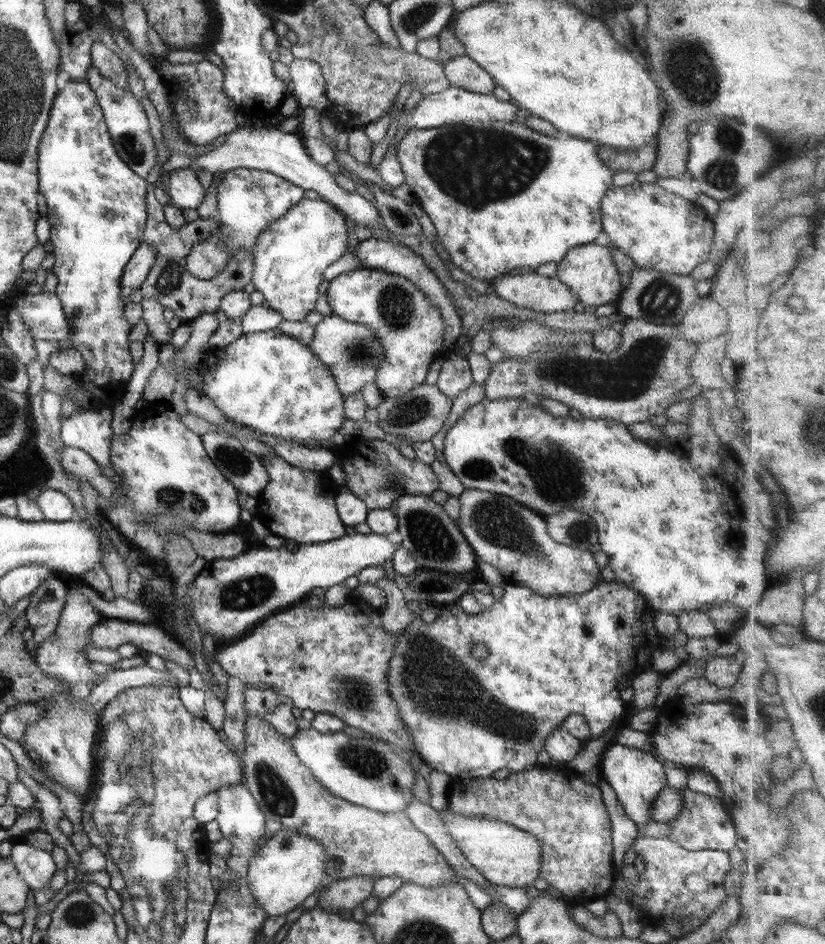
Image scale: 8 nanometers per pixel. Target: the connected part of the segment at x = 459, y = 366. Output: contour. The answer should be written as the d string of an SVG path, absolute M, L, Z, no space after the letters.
M453 353L441 362L440 374L435 384L446 396L453 399L473 383L469 362L460 354Z

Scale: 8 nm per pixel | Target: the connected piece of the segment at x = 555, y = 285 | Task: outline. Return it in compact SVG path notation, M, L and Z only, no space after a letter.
M536 272L525 276L508 274L507 276L498 277L489 283L489 287L491 292L512 304L543 313L569 311L579 302L579 298L571 289L562 284L556 277L544 277Z

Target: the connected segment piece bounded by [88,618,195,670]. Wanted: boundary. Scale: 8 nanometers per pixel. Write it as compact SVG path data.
M102 618L94 628L90 629L88 637L91 646L96 648L116 650L122 644L134 644L139 650L157 654L164 661L174 662L187 670L195 664L184 646L166 636L166 631L160 627Z

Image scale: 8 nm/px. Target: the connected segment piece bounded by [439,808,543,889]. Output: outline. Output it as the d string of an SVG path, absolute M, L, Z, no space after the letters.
M440 809L447 834L449 834L468 862L490 883L531 889L539 877L543 844L531 832L520 830L501 820L486 817L467 817L453 813L450 809Z

